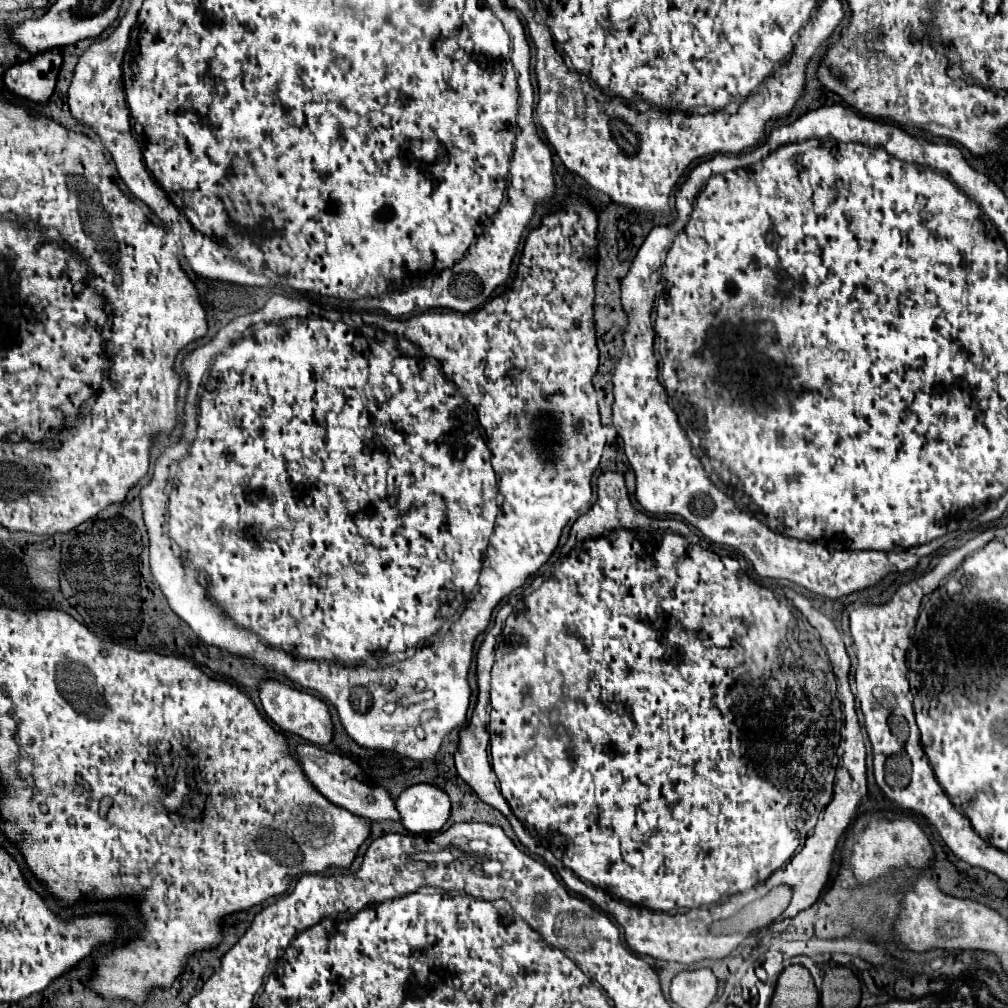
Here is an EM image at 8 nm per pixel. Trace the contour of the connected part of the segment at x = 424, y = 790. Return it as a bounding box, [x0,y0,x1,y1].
[396,784,450,834]

